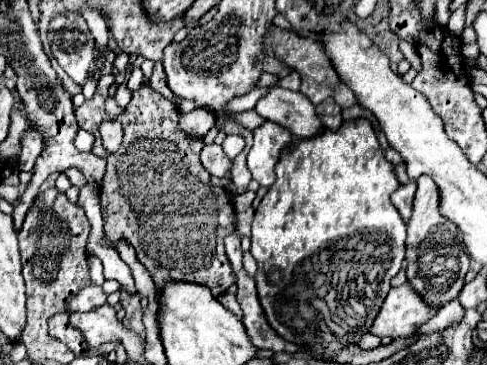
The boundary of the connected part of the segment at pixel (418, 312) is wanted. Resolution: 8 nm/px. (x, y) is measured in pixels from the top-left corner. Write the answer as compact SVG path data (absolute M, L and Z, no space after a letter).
M404 283L388 291L376 321L370 327L370 333L390 339L410 337L434 315L436 311L430 309L408 283Z

